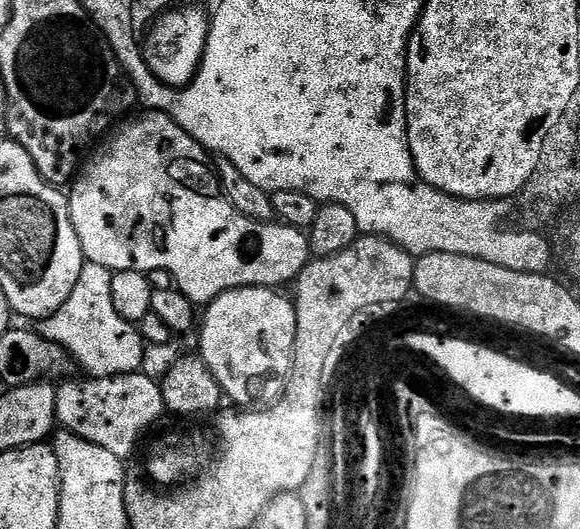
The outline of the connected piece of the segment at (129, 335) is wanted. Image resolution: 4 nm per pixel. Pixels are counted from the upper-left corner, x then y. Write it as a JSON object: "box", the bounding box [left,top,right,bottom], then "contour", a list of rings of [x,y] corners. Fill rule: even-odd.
{"box":[39,263,147,377],"contour":[[[86,263],[79,274],[79,282],[75,282],[75,290],[71,290],[71,298],[63,302],[54,316],[45,317],[39,324],[39,334],[44,340],[60,344],[94,377],[139,372],[145,360],[147,341],[144,336],[135,334],[134,325],[124,320],[119,310],[115,310],[115,302],[111,298],[112,281],[113,273],[109,269]]]}

